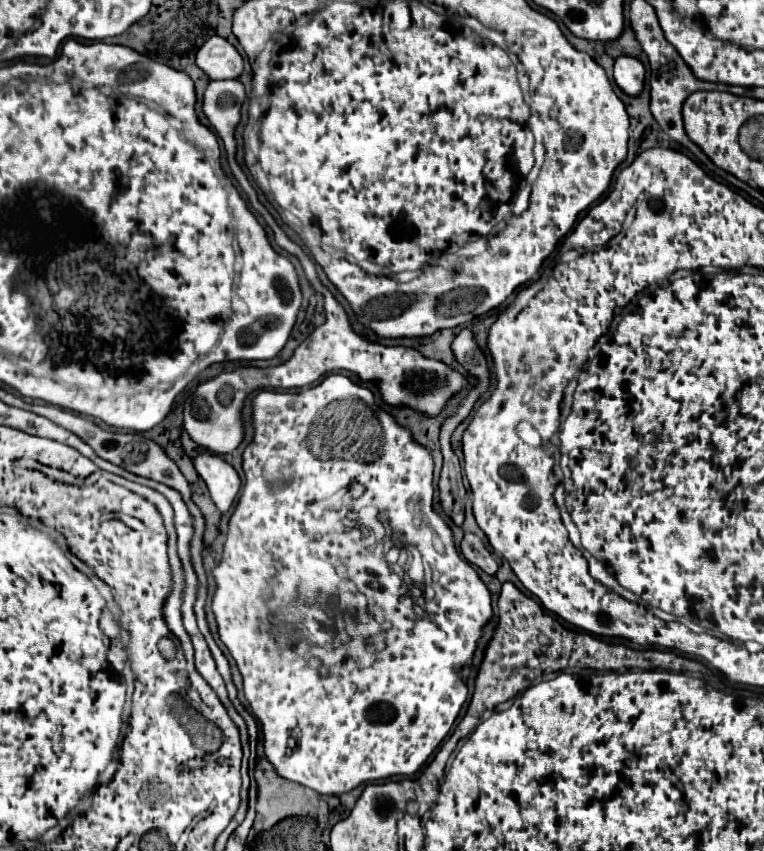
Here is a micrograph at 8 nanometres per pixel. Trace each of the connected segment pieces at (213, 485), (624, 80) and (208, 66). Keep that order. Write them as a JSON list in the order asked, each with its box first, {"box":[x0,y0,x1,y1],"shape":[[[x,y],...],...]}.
[{"box":[195,452,241,512],"shape":[[[209,452],[199,454],[195,458],[195,468],[199,476],[205,480],[215,506],[221,512],[229,512],[241,490],[241,478],[235,472],[235,468],[227,464],[221,456]]]},{"box":[613,56,645,96],"shape":[[[621,56],[615,60],[615,70],[613,70],[617,86],[629,94],[629,96],[639,96],[645,88],[645,66],[631,56]]]},{"box":[197,36,243,80],"shape":[[[211,36],[197,54],[199,68],[213,80],[239,78],[243,74],[243,56],[221,36]]]}]

